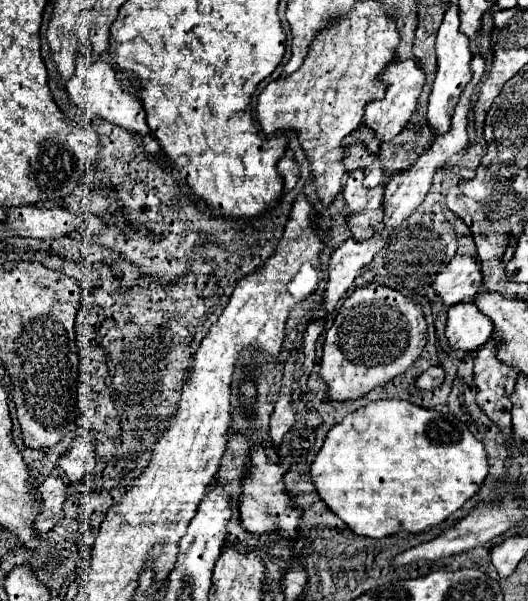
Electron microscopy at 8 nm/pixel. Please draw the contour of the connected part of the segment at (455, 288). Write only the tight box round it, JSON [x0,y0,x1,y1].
[434,254,482,306]

